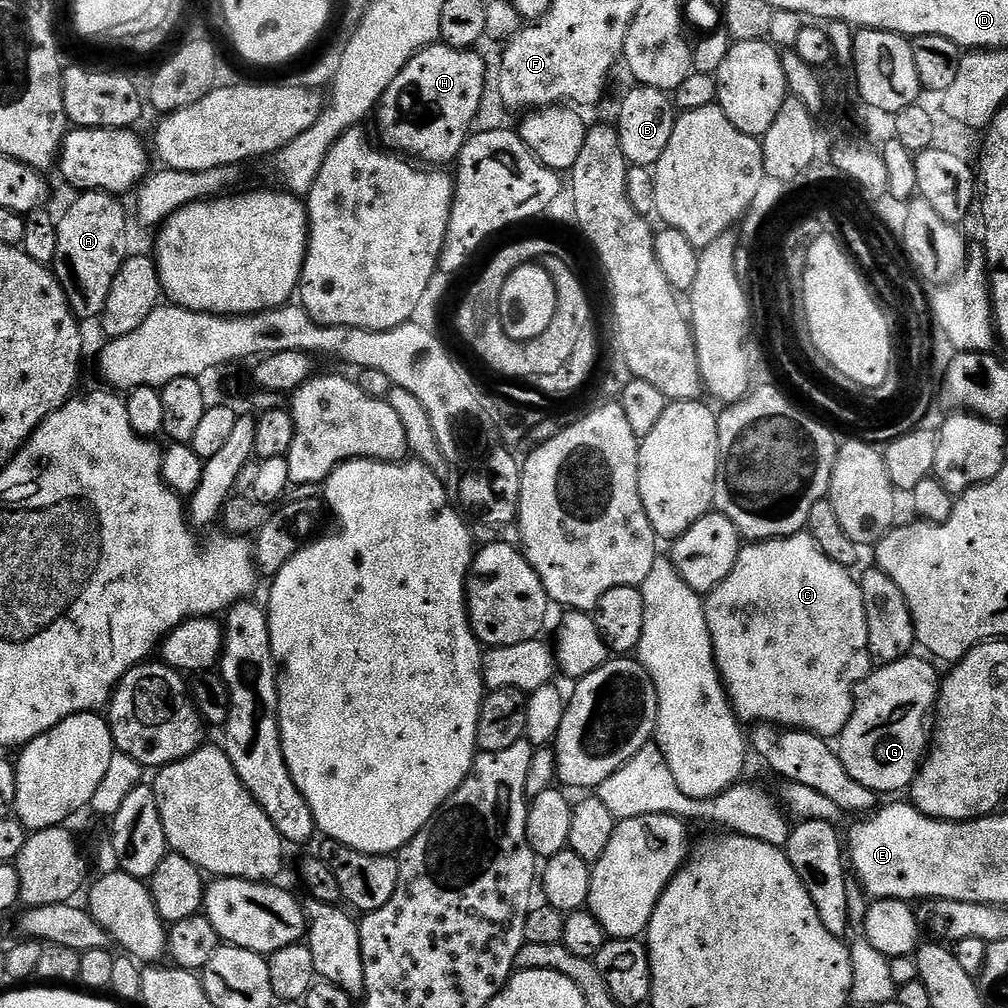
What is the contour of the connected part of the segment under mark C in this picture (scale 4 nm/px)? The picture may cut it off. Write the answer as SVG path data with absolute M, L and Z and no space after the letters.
M807 531L795 536L781 536L775 540L752 542L741 547L732 573L712 592L707 593L704 601L706 622L710 626L710 638L716 655L716 665L724 679L724 689L728 691L728 701L736 712L737 720L748 726L775 724L781 728L794 728L801 732L813 732L825 738L839 737L856 705L856 687L869 672L873 671L872 655L868 649L868 627L866 626L866 606L862 602L862 590L857 577L849 569L838 566L819 546L813 542Z

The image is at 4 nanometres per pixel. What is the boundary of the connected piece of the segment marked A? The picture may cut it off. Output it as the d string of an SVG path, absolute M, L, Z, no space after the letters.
M81 191L77 200L59 217L58 254L54 271L70 302L72 312L81 322L99 321L104 315L106 298L118 270L130 255L128 249L128 216L115 195L100 191Z

